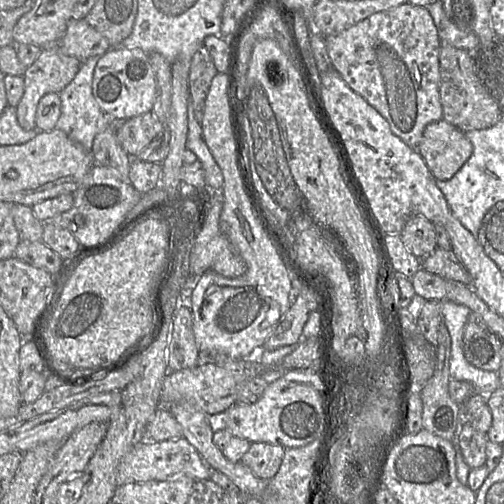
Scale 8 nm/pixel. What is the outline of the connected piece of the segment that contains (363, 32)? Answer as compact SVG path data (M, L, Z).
M405 3L374 13L340 33L326 37L326 44L332 66L346 84L386 119L393 134L418 151L425 127L443 119L439 97L440 37L427 7Z

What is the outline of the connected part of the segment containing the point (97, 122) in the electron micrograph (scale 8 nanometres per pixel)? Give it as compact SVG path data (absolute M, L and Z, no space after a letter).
M93 56L81 63L80 69L73 80L59 93L61 99L61 114L56 128L64 131L73 141L81 144L91 152L95 136L105 128L120 127L125 119L110 119L100 109L92 94L92 80L95 66L102 56Z

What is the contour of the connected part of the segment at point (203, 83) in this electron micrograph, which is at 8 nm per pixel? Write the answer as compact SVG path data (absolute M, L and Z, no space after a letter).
M201 46L191 59L188 76L189 97L194 116L199 123L203 119L205 100L211 82L217 73L209 51Z

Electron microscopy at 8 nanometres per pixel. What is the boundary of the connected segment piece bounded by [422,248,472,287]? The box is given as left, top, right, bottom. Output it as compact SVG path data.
M437 248L422 260L422 269L447 280L472 287L471 275L451 249Z

